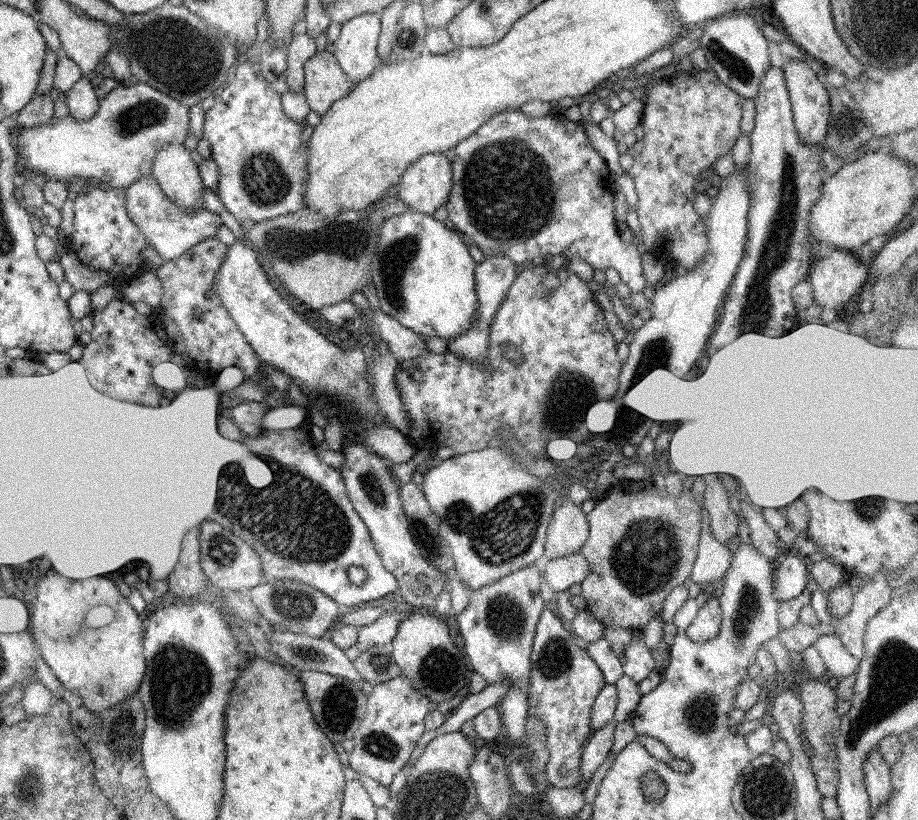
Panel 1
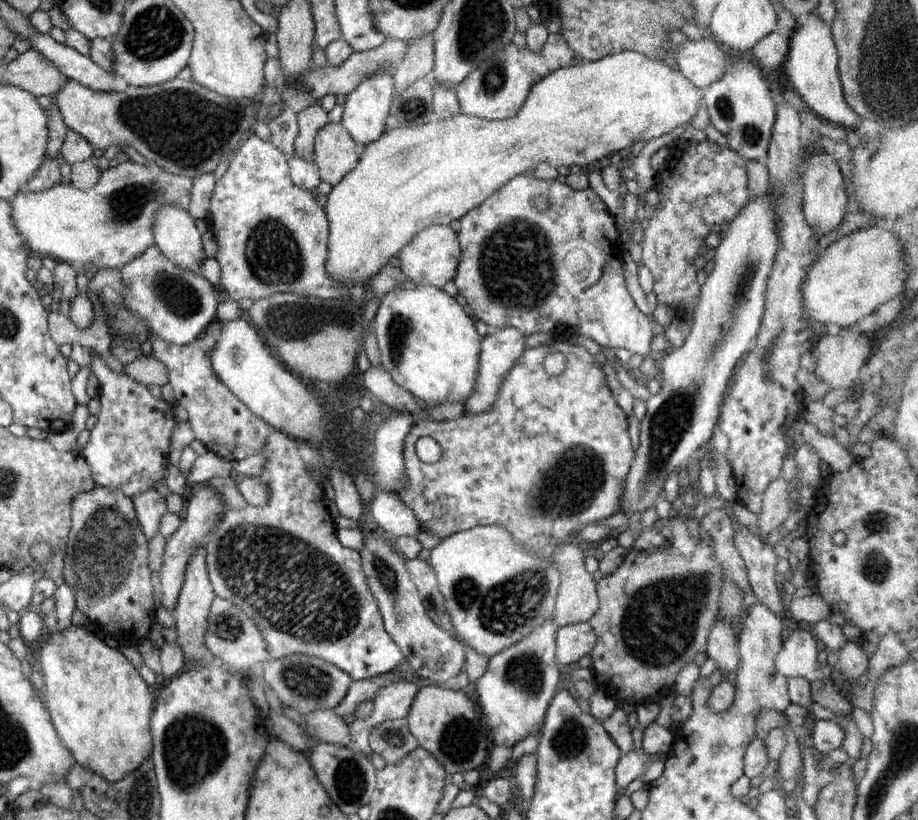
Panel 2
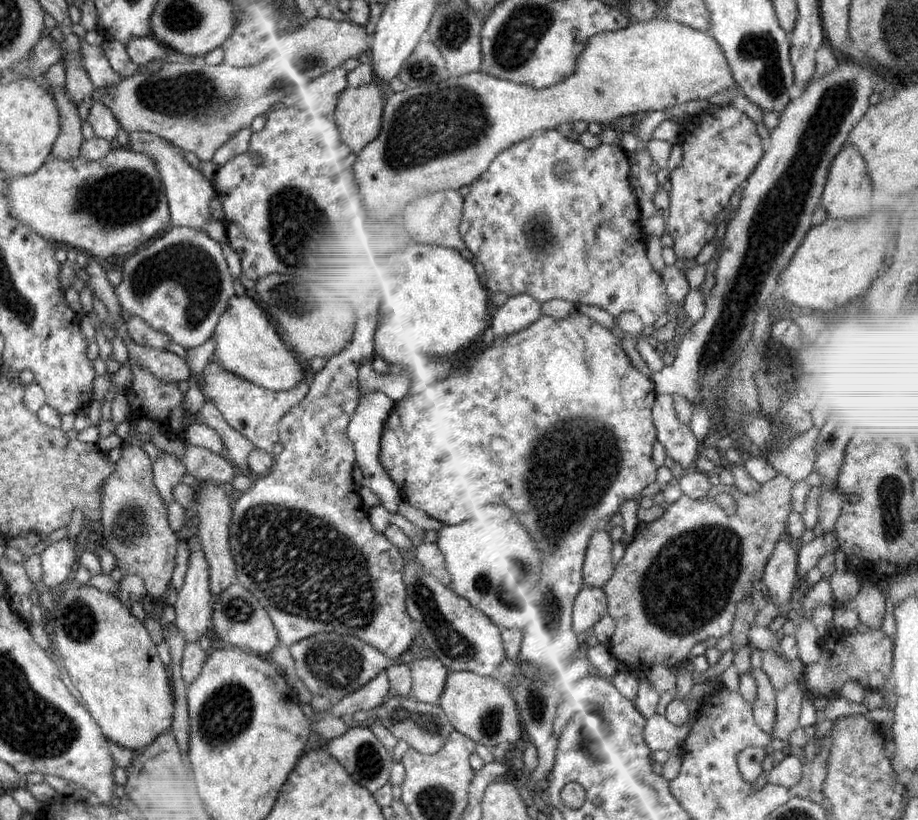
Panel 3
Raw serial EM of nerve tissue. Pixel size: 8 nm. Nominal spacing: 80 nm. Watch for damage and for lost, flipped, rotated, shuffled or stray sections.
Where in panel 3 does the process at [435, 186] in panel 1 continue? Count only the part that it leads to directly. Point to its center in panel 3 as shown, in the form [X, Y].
[434, 220]

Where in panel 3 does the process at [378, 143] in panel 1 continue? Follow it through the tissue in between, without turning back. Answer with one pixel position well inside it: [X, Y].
[439, 138]

